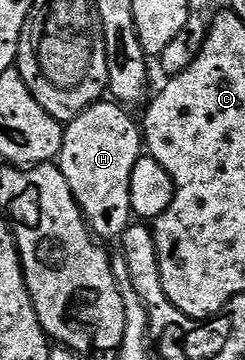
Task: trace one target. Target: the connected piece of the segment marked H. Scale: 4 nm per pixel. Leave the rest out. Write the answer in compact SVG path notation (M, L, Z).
M111 99L91 105L84 113L66 122L63 146L57 158L58 167L69 183L91 233L104 242L114 237L115 240L122 238L133 221L130 176L144 152L145 138L140 122L134 121L126 112L130 113Z

